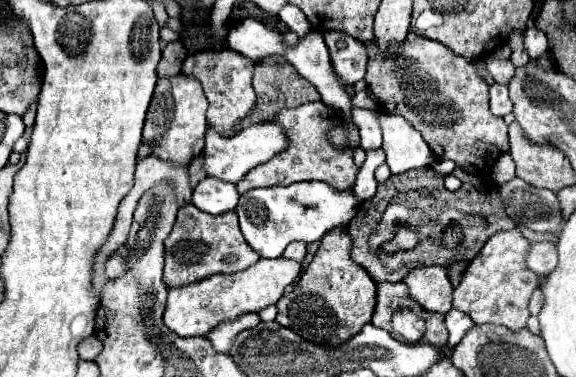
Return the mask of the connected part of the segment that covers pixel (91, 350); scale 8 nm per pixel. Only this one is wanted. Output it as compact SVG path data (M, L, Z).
M92 334L88 338L84 338L80 344L78 344L78 356L82 360L96 360L96 356L102 352L102 342Z

